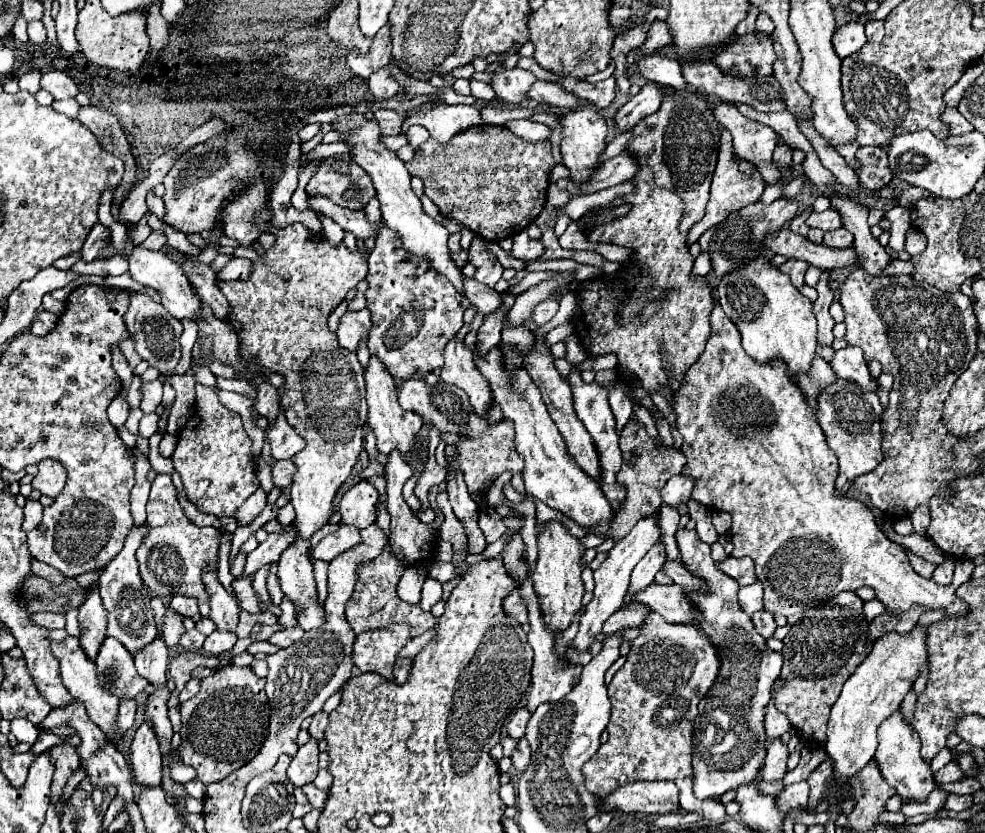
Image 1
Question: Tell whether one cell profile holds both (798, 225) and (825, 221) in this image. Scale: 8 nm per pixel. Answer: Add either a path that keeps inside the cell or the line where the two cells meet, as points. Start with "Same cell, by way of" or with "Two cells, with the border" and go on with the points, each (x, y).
Two cells, with the border (810, 228), (805, 223), (805, 221), (807, 220), (807, 217), (810, 215), (811, 210)

